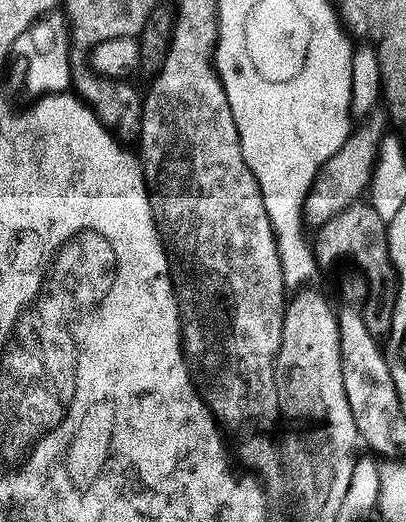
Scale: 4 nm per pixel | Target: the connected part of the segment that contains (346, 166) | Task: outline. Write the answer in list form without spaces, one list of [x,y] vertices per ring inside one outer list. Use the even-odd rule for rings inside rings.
[[[375,110],[360,124],[362,125],[358,129],[356,127],[350,133],[340,150],[322,166],[320,174],[314,180],[303,209],[303,220],[308,227],[312,226],[318,230],[330,218],[347,209],[351,203],[358,201],[366,193],[386,135],[385,128],[389,124],[386,113],[381,110]]]

